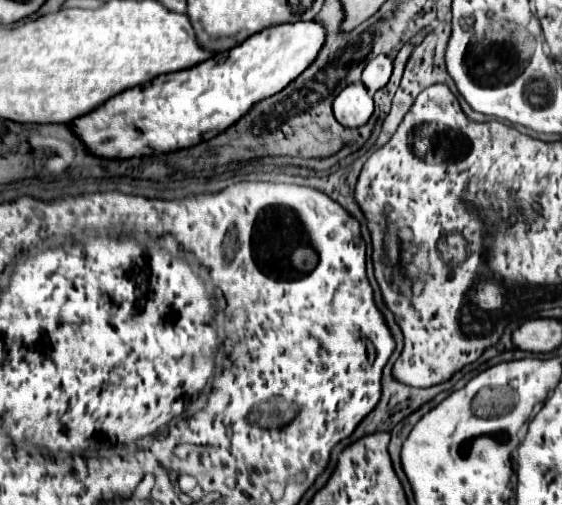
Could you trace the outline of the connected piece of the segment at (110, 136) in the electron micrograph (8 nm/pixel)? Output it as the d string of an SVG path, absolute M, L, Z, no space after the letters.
M297 21L267 27L265 31L259 31L245 39L241 45L235 45L233 49L223 51L203 63L197 63L187 71L177 71L175 75L159 75L157 79L149 81L149 87L141 85L133 87L131 91L123 91L121 95L117 95L117 99L109 99L109 103L97 107L97 111L75 119L71 127L83 139L87 149L93 151L93 155L105 155L109 159L169 153L175 149L197 145L201 141L209 141L211 137L237 123L237 119L241 119L253 107L253 103L279 93L293 79L297 79L305 71L305 67L309 67L317 59L321 47L325 45L325 31L327 29L321 21Z

